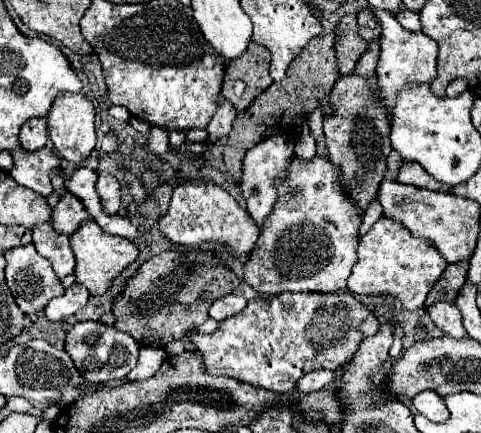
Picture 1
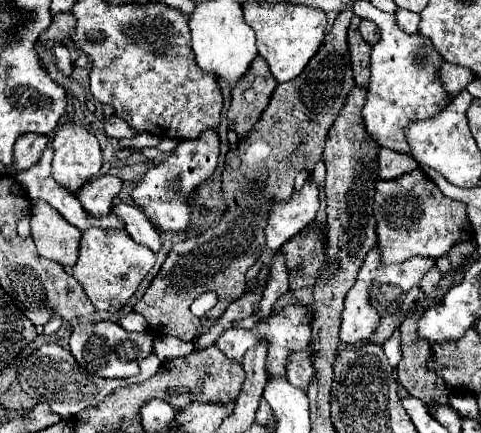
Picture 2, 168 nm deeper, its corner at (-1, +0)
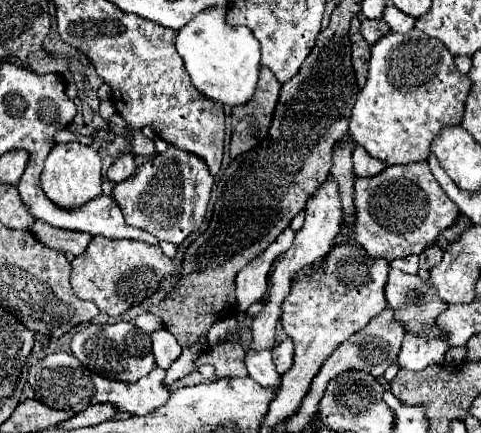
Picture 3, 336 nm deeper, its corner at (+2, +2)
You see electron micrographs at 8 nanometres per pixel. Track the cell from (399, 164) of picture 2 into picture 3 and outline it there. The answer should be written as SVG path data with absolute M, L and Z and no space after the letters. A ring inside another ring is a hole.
M364 147L354 149L352 163L354 163L356 177L374 177L386 169L386 163L382 163L382 159L374 159L372 155L368 155L368 151Z

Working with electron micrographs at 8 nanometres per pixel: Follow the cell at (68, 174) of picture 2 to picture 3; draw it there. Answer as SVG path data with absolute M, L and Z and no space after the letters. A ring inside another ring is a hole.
M96 139L92 145L82 145L78 141L72 141L72 143L58 143L50 151L44 171L42 171L42 189L52 203L56 203L60 207L78 207L102 193L100 146L100 139Z

